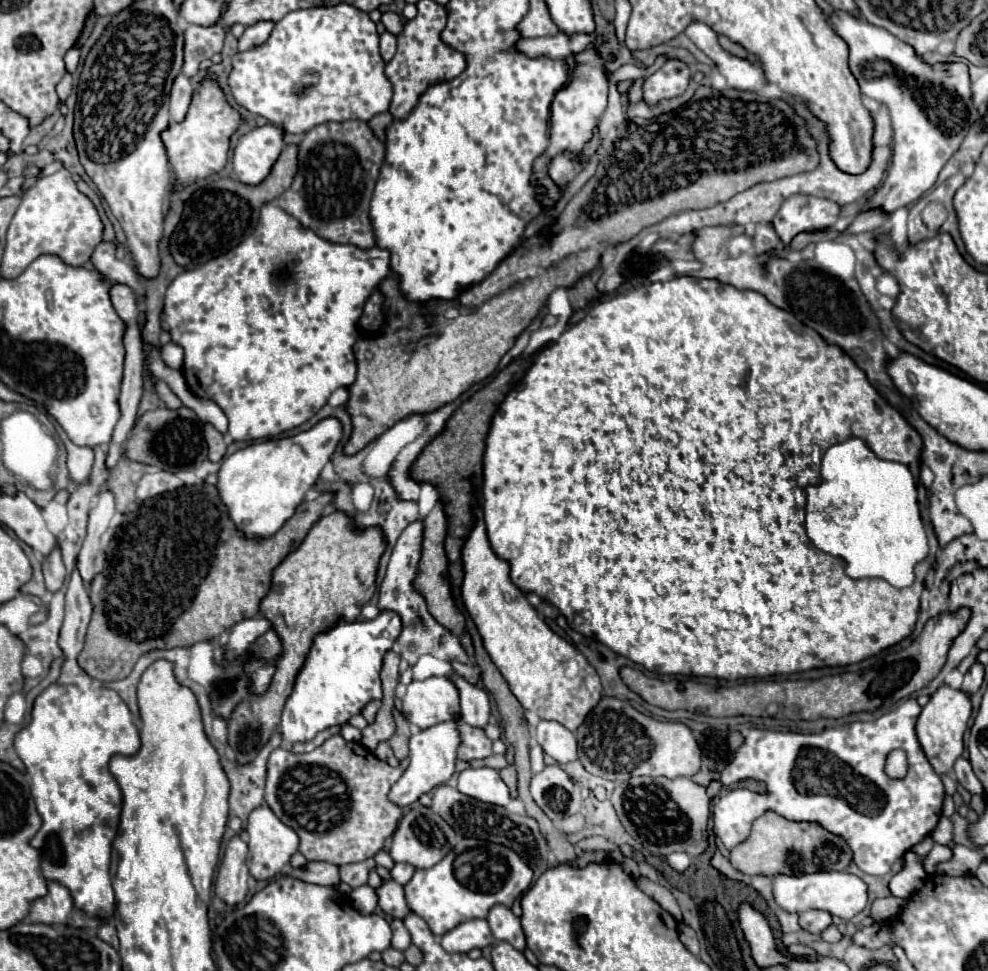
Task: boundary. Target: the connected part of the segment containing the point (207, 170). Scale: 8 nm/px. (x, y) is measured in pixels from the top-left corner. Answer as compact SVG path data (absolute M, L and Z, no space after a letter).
M204 80L192 98L192 106L186 114L186 120L176 124L172 122L168 130L164 130L162 140L170 158L170 166L176 174L176 188L188 186L200 178L208 178L214 172L220 172L228 160L230 136L240 126L240 114L228 106L224 92L214 80Z

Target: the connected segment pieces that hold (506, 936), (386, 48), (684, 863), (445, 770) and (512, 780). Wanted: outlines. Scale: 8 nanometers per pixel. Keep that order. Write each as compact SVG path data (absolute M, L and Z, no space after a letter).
M494 906L488 914L488 924L492 930L492 936L496 940L508 942L512 944L516 950L524 950L526 948L526 938L524 938L524 930L520 924L520 918L514 916L514 912L506 906Z
M384 32L380 36L380 54L382 54L384 62L390 62L394 52L396 52L396 36L392 36L390 32Z
M684 852L670 854L666 860L668 860L668 864L670 864L674 870L678 870L678 872L684 872L684 870L690 866L690 856L684 854Z
M442 722L436 724L432 728L426 728L422 732L418 732L416 736L410 738L410 764L404 770L404 774L400 776L400 780L390 788L388 798L400 806L406 808L414 802L418 802L418 798L426 792L430 792L432 788L446 784L450 780L450 776L454 774L454 764L456 764L456 748L460 744L460 736L456 730L454 722Z
M508 764L506 768L500 770L500 778L504 780L504 784L510 788L512 798L516 798L516 768L512 764Z

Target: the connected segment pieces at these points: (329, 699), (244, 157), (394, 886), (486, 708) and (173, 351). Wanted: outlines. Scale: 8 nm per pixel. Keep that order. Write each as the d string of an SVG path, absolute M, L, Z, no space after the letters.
M380 612L374 620L368 620L368 622L344 622L344 620L340 620L338 626L332 628L330 632L318 634L314 638L314 644L312 644L312 648L308 652L308 658L306 658L302 670L296 676L294 690L288 696L288 702L284 706L282 724L280 724L282 738L286 742L290 742L290 744L294 744L294 742L308 742L318 732L322 732L322 730L326 730L330 726L340 726L342 728L341 735L345 740L360 742L362 731L355 730L355 727L351 726L348 720L352 716L360 714L370 700L382 698L382 688L380 688L382 658L394 646L394 642L398 640L400 632L402 632L400 616L394 614L394 612Z
M266 124L240 136L232 156L234 176L244 184L260 184L284 148L284 134L280 126Z
M384 882L378 890L378 906L392 918L404 920L410 914L408 902L402 896L402 886L398 882Z
M452 676L452 682L460 690L460 704L462 704L462 720L474 728L484 728L490 716L490 702L484 690L472 686L460 676Z
M168 342L162 346L162 360L170 366L170 368L182 368L182 360L184 360L184 350L180 346L176 346L176 342Z

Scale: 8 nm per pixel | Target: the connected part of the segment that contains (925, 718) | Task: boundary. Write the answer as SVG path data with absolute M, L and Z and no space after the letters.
M946 684L940 686L930 696L928 704L922 708L922 714L918 716L918 724L916 724L916 732L918 732L918 740L922 744L922 750L928 760L944 758L944 762L930 762L932 768L936 770L936 774L950 772L956 758L962 754L962 750L964 750L962 738L964 738L970 714L972 714L972 702L970 702L968 694L964 694L962 690L954 690Z

